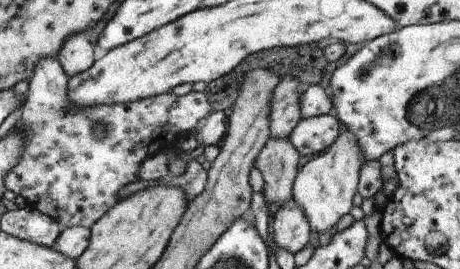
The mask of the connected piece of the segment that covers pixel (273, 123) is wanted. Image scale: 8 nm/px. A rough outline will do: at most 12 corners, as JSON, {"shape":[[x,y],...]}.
{"shape":[[280,80],[270,99],[270,138],[302,120],[298,80]]}

